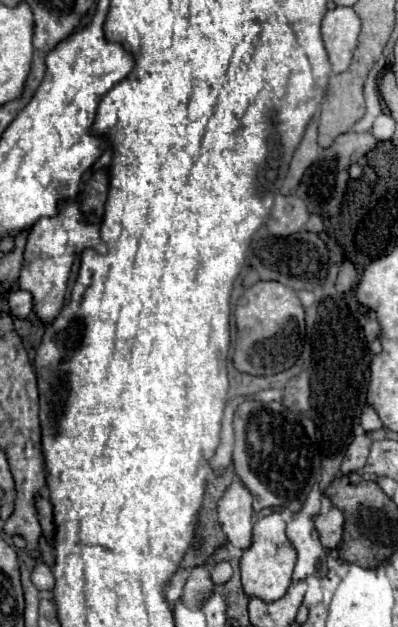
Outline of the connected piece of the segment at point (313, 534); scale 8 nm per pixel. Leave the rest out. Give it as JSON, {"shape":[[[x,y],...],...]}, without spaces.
{"shape":[[[316,486],[300,512],[292,516],[288,522],[288,538],[292,540],[292,546],[298,552],[298,562],[294,568],[294,580],[304,580],[308,576],[326,576],[326,550],[320,542],[320,534],[314,526],[314,518],[320,514],[322,508],[322,492]]]}

